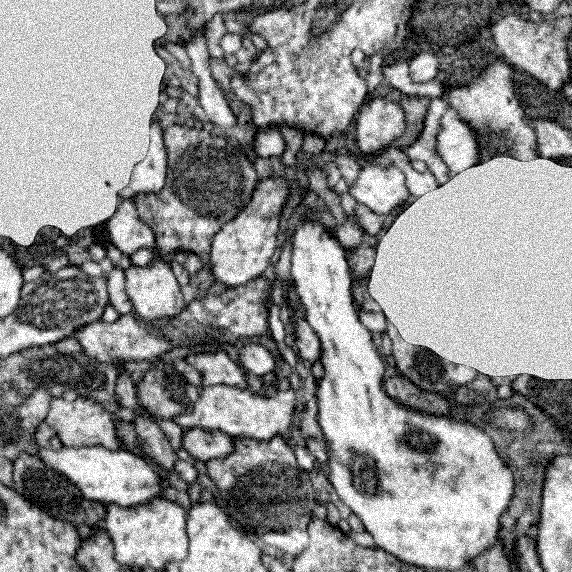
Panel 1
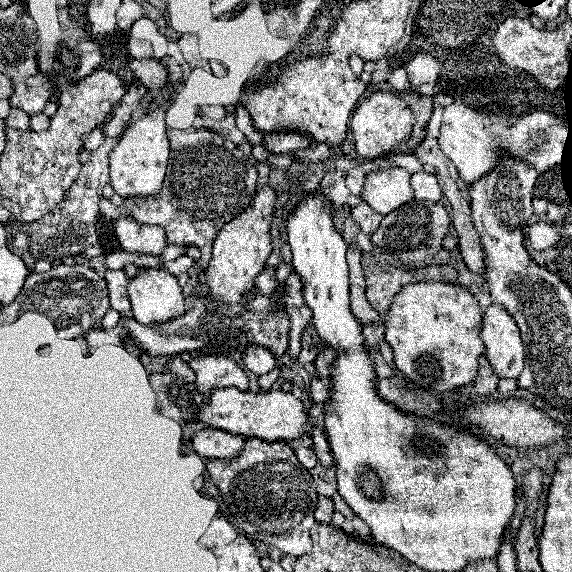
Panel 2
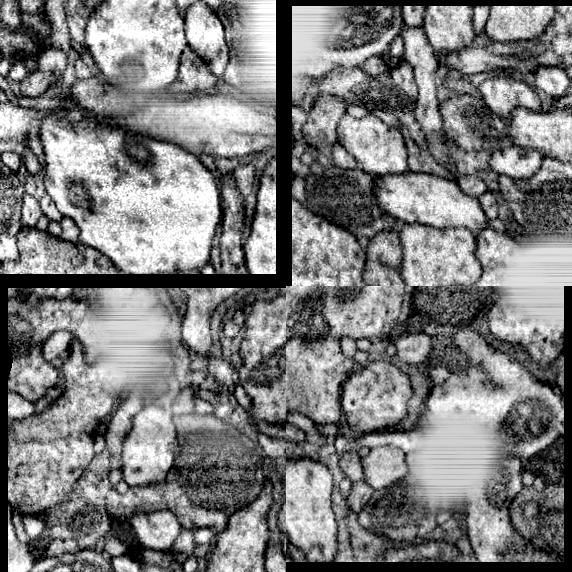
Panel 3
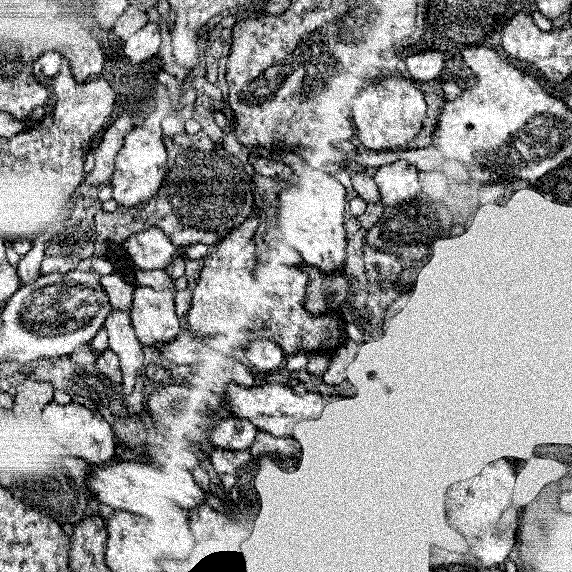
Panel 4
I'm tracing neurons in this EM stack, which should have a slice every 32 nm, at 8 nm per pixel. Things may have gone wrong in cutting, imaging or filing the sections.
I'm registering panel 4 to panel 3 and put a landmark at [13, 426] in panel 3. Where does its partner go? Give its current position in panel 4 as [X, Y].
[3, 146]

